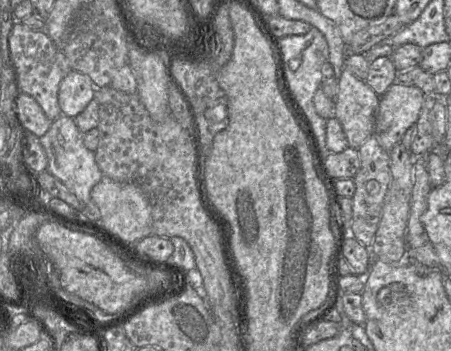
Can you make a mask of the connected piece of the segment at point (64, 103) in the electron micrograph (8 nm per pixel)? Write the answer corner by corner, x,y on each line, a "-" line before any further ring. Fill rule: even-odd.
72,70
59,86
58,101
62,114
75,118
94,98
95,86
89,76

